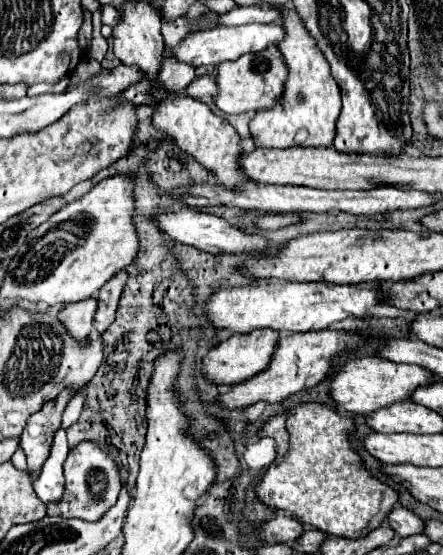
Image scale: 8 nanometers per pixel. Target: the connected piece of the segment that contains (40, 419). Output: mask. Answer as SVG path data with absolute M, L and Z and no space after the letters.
M64 390L54 402L44 404L40 412L28 418L28 424L20 436L20 448L26 454L28 474L32 476L32 480L36 480L40 468L44 466L44 460L48 458L56 428L60 428L60 416L68 400L70 400L70 390Z

